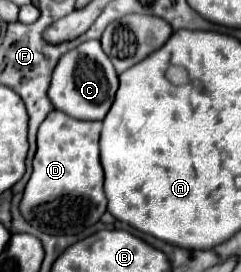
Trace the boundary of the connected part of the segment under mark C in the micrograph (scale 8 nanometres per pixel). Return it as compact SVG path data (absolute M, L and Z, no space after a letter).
M88 40L60 58L60 62L52 74L52 84L50 84L48 96L54 104L54 108L58 108L60 112L64 112L72 118L102 120L114 102L116 90L118 90L118 76L116 76L116 70L112 66L110 58L104 54L100 42Z

